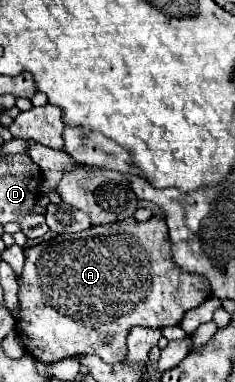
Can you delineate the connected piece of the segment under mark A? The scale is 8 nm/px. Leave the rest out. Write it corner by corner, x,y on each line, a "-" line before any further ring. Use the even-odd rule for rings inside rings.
154,215
152,219
148,219
146,223
138,223
132,217
128,221
116,223
116,225
104,225
104,227
90,227
82,233
72,233
72,235
56,235
52,241
34,245
24,249
26,255
26,263
24,263
24,271
22,271
22,281
20,281
20,291
18,291
18,299
20,299
20,323
16,325
18,337
22,339
24,349
30,351
30,355
38,361
44,363
54,363
66,357
76,357
76,355
98,355
104,363
120,363
126,357
126,335
130,331
130,327
134,325
142,325
142,327
152,327
152,329
164,329
170,325
178,325
184,317
186,311
196,309
198,305
202,305
208,297
210,297
210,289
208,289
208,281
204,281
204,277
196,277
192,273
184,273
182,269
176,269
176,265
172,265
172,259
168,257
170,253
170,237
168,237
168,227
164,217
-
110,335
110,343
102,345
102,337

